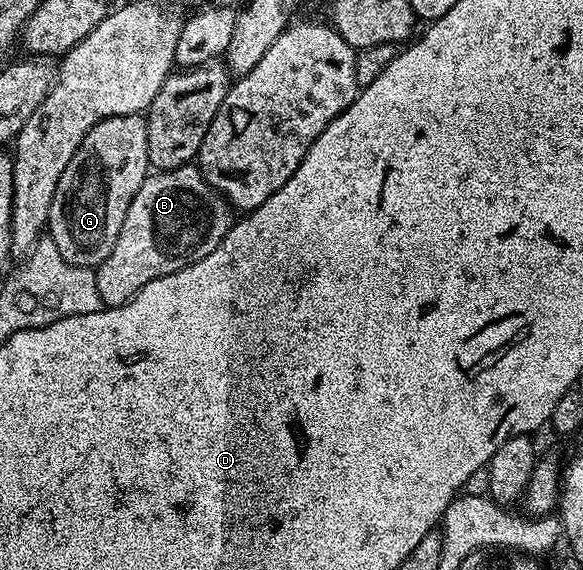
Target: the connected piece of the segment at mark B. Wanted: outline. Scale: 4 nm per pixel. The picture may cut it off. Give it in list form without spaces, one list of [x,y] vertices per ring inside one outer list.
[[[189,165],[173,171],[156,171],[149,174],[144,184],[134,193],[134,201],[130,201],[130,209],[126,209],[126,221],[122,221],[122,229],[118,229],[118,241],[114,241],[114,249],[110,249],[110,257],[95,268],[98,297],[104,307],[117,307],[130,301],[142,289],[142,285],[150,285],[150,281],[158,281],[158,277],[166,277],[170,273],[178,273],[178,269],[186,269],[186,265],[194,265],[194,261],[202,261],[206,253],[214,253],[226,237],[226,233],[234,222],[234,211],[227,199],[213,191],[211,185],[204,180],[199,166]]]

